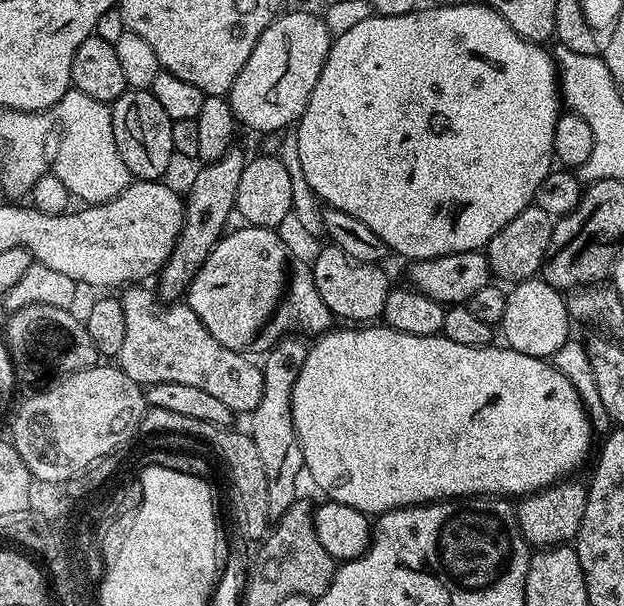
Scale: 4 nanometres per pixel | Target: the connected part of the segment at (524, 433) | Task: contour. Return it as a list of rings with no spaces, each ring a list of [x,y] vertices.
[[[343,326],[340,332],[335,331],[320,335],[316,339],[319,341],[310,345],[307,360],[301,366],[291,395],[291,416],[295,419],[295,432],[299,435],[306,475],[311,475],[312,482],[324,492],[327,500],[336,500],[368,514],[382,514],[394,508],[413,508],[417,504],[452,498],[522,498],[570,477],[567,475],[586,458],[591,448],[593,429],[578,390],[554,363],[546,359],[521,354],[506,346],[461,346],[461,342],[453,342],[442,334],[414,336],[386,326]]]

